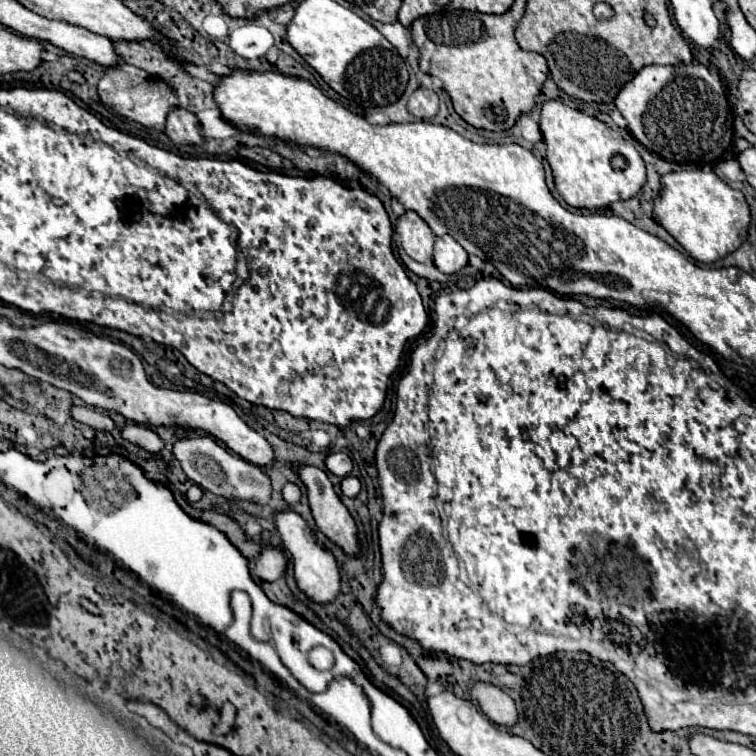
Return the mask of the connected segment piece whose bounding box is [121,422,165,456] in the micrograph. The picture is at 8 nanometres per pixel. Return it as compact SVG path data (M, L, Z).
M127 422L125 428L121 428L121 434L125 440L129 440L131 444L143 448L145 452L151 452L155 456L159 456L165 448L163 440L147 426L137 426L135 422Z

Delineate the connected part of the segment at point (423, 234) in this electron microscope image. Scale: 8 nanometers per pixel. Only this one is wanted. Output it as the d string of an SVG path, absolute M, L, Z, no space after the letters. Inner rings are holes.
M407 210L395 226L403 250L417 262L429 262L433 256L433 244L435 244L435 234L427 224L411 210Z

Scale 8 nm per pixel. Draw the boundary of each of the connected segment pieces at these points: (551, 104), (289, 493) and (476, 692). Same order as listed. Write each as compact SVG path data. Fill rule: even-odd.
M549 100L541 106L539 128L547 146L547 160L553 170L555 188L569 206L607 208L617 200L637 196L637 192L643 188L647 176L639 152L601 120L561 102Z
M291 482L283 486L283 500L285 500L289 506L293 506L295 502L299 502L299 498L301 498L299 486L295 486L295 484L291 484Z
M479 682L473 686L473 696L479 700L481 710L489 716L491 722L501 726L513 726L519 718L515 702L497 686Z

